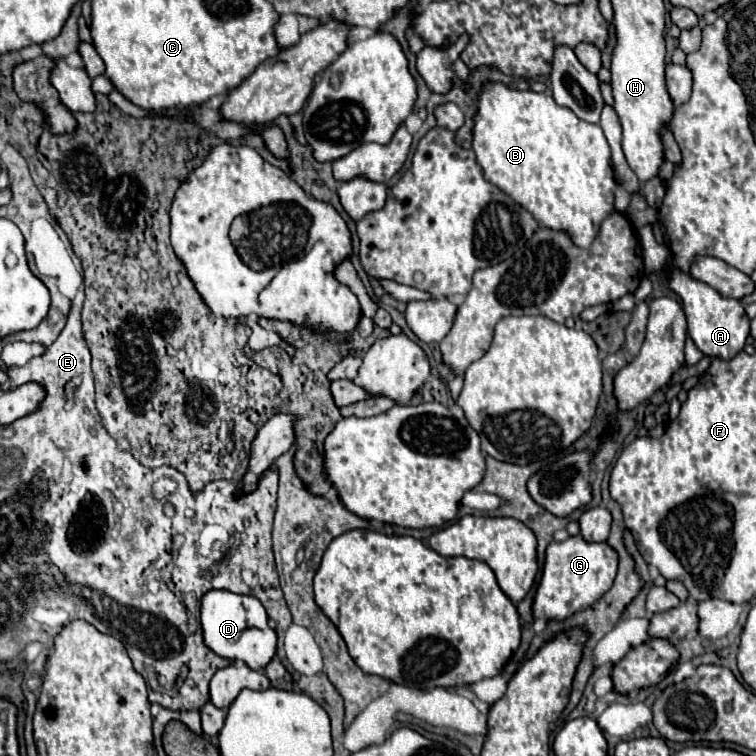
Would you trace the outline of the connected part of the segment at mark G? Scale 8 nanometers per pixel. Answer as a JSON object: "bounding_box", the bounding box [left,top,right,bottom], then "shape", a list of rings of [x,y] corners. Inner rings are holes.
{"bounding_box":[533,535,617,621],"shape":[[[581,535],[563,543],[551,543],[545,553],[543,575],[533,599],[533,617],[545,621],[565,621],[573,613],[587,609],[613,585],[617,573],[617,553],[607,543],[587,543]]]}

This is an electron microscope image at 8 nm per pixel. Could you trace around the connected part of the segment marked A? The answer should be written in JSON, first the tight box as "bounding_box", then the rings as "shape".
{"bounding_box":[667,269,749,361],"shape":[[[679,269],[669,273],[667,285],[683,299],[689,335],[707,357],[719,357],[719,359],[729,361],[743,349],[745,339],[749,335],[749,317],[747,317],[741,301],[721,297],[713,287],[681,273]]]}

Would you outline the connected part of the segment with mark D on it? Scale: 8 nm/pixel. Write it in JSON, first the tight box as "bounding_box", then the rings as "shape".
{"bounding_box":[201,589,277,671],"shape":[[[211,589],[201,597],[201,629],[205,645],[225,659],[241,659],[261,671],[275,655],[277,635],[267,625],[265,607],[251,595],[237,595],[225,589]]]}

